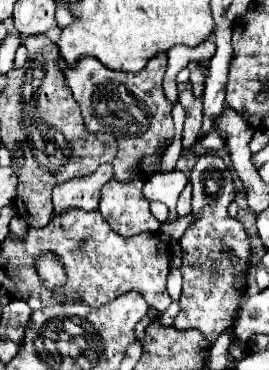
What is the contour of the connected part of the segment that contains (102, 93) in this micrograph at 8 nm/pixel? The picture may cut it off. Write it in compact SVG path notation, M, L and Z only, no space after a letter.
M166 53L154 55L144 71L132 75L124 71L112 71L104 67L92 55L82 55L72 67L64 63L66 85L70 87L76 103L82 109L84 127L88 133L110 133L118 141L118 153L114 159L114 177L128 181L138 175L138 169L144 165L146 173L152 173L156 153L164 141L174 139L172 123L172 103L166 99L162 89L162 79L166 73Z

